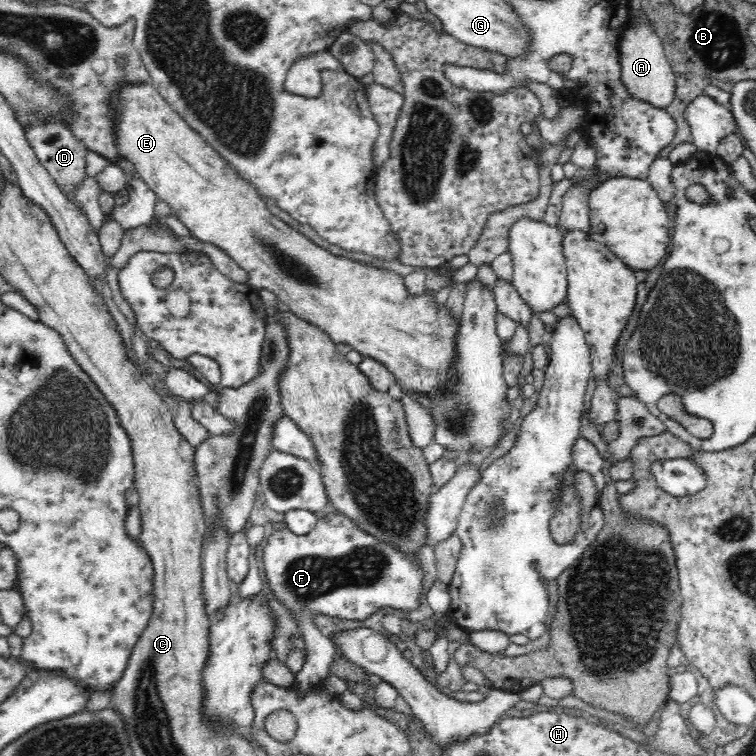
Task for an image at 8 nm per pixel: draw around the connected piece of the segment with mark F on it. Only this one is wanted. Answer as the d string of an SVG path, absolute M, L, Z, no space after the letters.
M330 511L327 516L320 518L308 534L294 534L287 528L272 531L263 548L262 560L270 590L276 596L276 600L292 612L302 632L301 638L305 642L306 662L295 674L295 681L291 688L300 696L311 692L320 680L325 680L330 675L333 662L334 647L316 628L314 624L316 614L325 614L357 624L384 607L412 612L420 606L421 593L424 591L422 590L422 571L414 565L414 558L404 557L404 553L378 541L378 538L362 531L350 518L335 511Z

